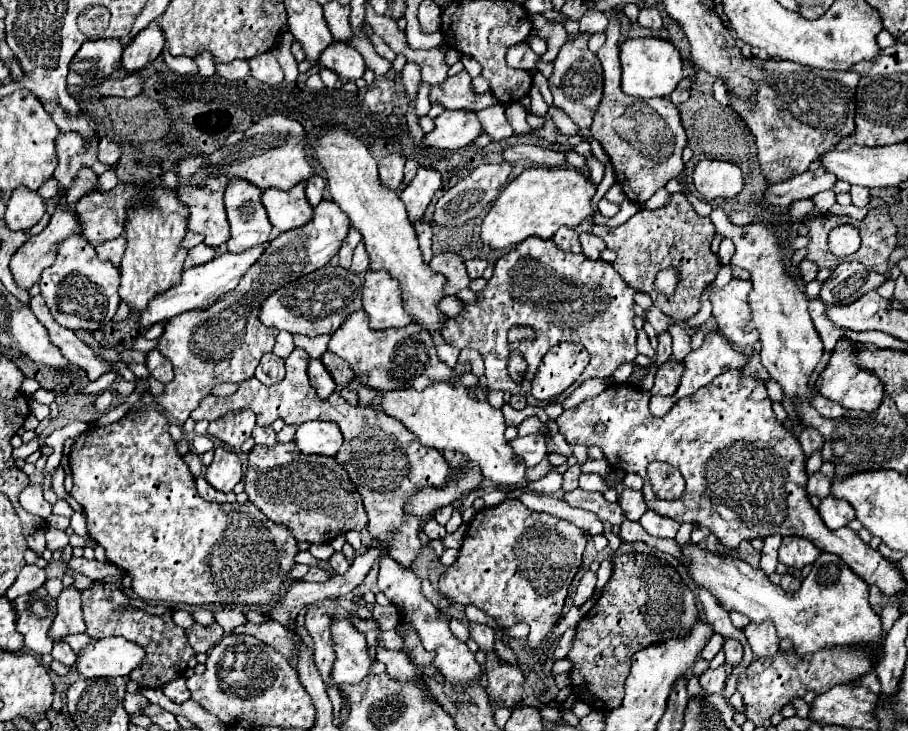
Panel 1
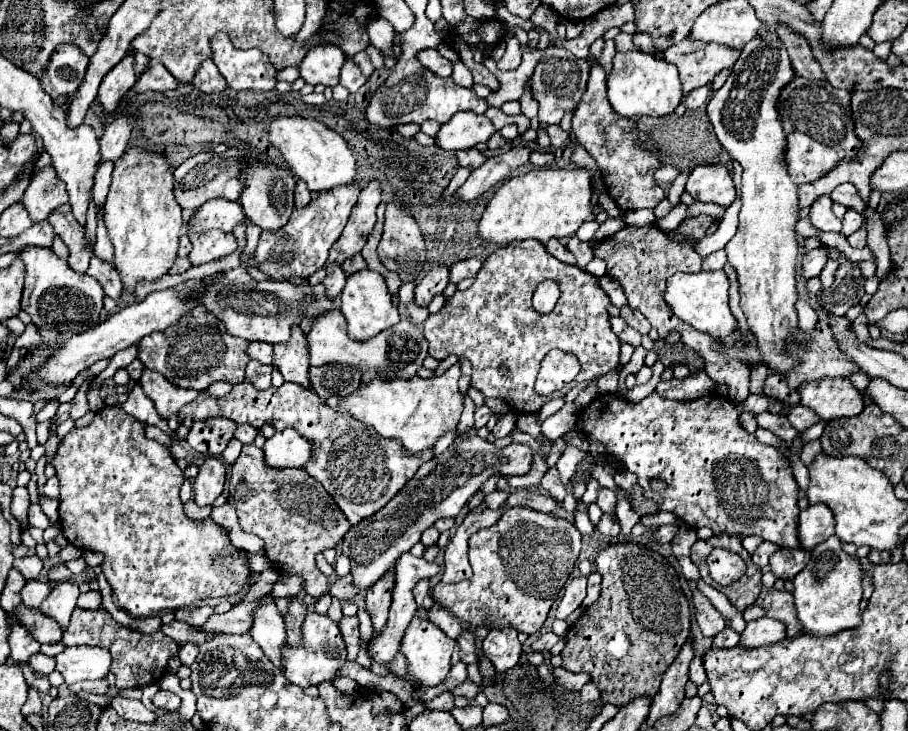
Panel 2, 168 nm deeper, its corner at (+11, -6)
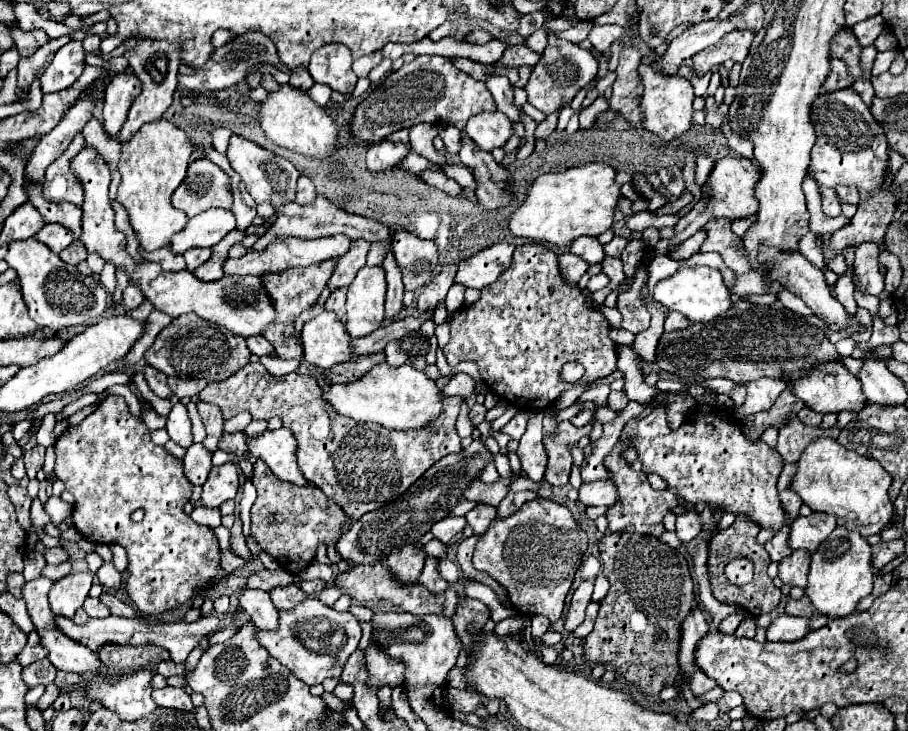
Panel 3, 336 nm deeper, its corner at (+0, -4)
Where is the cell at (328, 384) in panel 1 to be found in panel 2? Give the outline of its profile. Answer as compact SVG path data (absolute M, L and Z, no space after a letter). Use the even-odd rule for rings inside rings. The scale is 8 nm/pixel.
M293 327L293 335L287 343L275 345L273 365L281 371L285 381L293 381L301 387L311 387L309 383L309 351L305 335L299 327Z

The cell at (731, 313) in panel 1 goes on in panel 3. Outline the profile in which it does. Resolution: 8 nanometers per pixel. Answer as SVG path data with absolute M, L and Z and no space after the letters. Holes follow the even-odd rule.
M680 267L674 275L656 283L654 299L664 307L668 307L670 311L686 315L690 321L712 321L718 315L726 313L732 305L728 287L724 285L720 271L712 267Z

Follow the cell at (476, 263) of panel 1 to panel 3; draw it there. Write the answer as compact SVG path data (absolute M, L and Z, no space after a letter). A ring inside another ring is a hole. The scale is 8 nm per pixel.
M496 243L492 247L482 249L480 253L464 259L458 263L456 283L472 289L484 289L486 285L494 283L504 269L508 269L514 253L514 245Z

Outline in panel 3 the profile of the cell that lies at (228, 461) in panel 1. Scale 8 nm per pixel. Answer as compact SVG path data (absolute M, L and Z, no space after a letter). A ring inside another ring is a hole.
M224 463L220 467L212 467L206 483L202 485L204 507L220 507L224 501L234 499L238 491L238 467L234 463Z

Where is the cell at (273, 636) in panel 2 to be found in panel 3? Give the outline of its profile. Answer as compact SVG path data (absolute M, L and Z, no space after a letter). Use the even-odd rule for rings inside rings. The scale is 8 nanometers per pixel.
M244 589L240 595L240 607L252 617L252 623L260 629L278 627L278 609L272 605L272 599L266 591Z

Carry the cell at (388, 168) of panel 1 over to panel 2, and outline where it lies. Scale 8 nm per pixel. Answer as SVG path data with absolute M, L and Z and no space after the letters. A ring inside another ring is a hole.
M371 179L359 195L357 205L351 211L349 223L343 229L341 237L337 239L337 243L333 245L333 249L329 251L329 261L337 261L343 263L345 259L353 257L355 253L359 253L365 245L367 235L373 231L375 225L375 209L381 203L381 183Z

